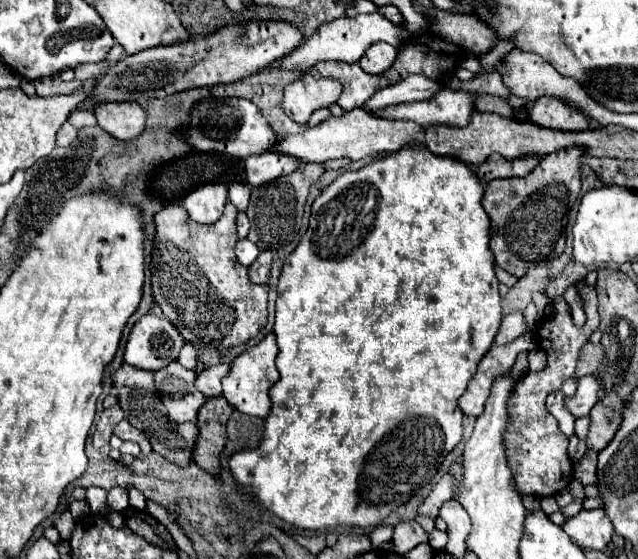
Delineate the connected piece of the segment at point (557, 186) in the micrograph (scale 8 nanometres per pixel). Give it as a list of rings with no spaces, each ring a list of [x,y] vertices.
[[[572,145],[572,149],[560,149],[554,153],[548,153],[540,159],[540,163],[534,167],[534,171],[526,177],[510,177],[510,179],[494,179],[486,187],[484,195],[484,209],[492,219],[490,229],[490,249],[496,257],[496,265],[508,271],[514,277],[522,277],[530,265],[536,263],[550,263],[552,259],[560,257],[566,249],[566,217],[568,217],[568,205],[572,205],[574,197],[580,193],[580,165],[582,157],[586,153],[586,147]]]

